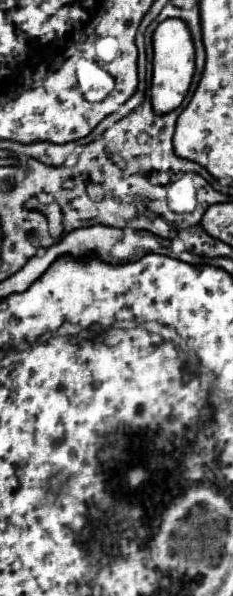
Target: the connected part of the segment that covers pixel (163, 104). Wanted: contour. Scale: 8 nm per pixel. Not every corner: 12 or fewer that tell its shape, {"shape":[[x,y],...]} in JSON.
{"shape":[[168,18],[154,40],[152,108],[182,104],[194,74],[186,22]]}

